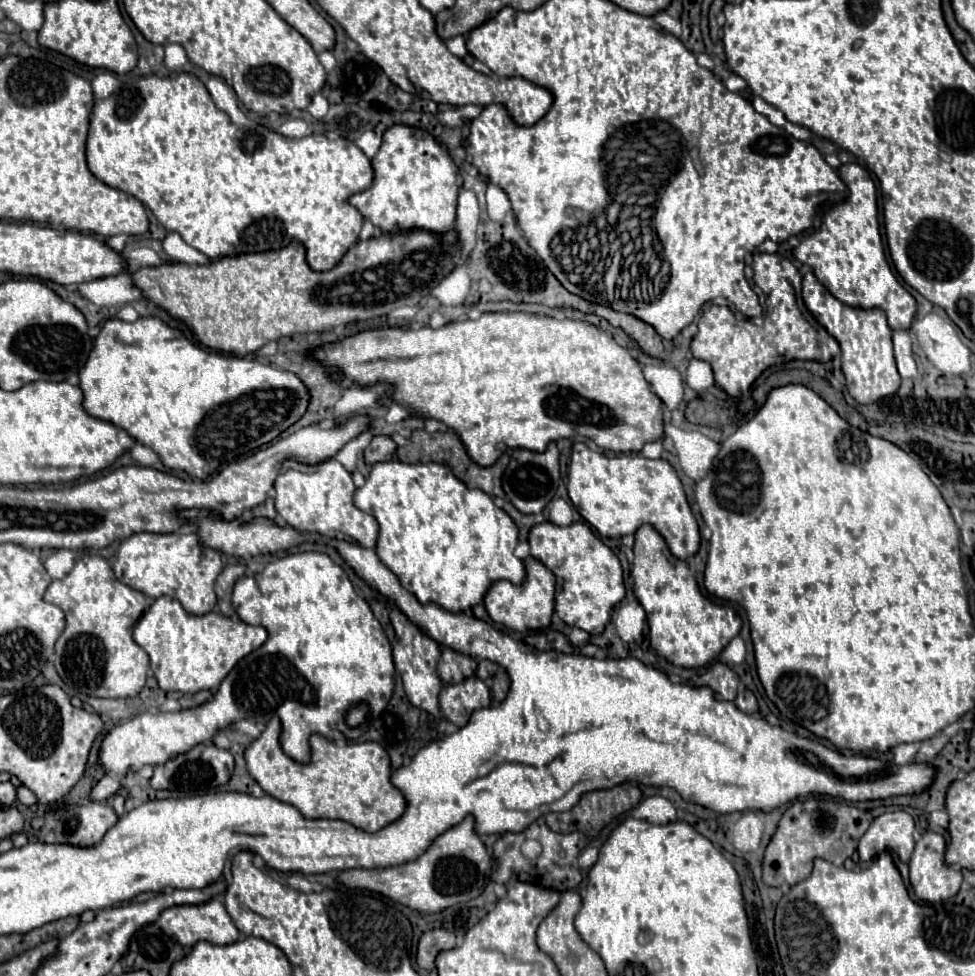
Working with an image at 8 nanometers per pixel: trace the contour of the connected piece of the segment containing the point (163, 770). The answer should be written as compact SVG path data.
M200 743L188 753L158 765L154 769L154 777L150 779L150 785L154 789L168 789L168 791L178 791L186 795L204 795L220 785L226 785L232 777L232 771L234 771L234 757L230 755L230 751L218 749L212 743Z

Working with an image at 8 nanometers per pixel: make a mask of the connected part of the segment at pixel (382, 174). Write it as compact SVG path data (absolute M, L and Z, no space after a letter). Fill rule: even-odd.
M392 125L384 131L384 141L372 159L374 183L350 197L364 219L380 227L384 233L398 229L426 229L432 233L444 233L454 227L456 221L456 197L458 197L458 165L452 161L448 149L436 141L428 131L408 125Z

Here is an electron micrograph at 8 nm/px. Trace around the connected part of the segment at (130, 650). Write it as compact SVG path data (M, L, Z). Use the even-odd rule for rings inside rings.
M98 555L82 557L74 569L60 581L52 581L52 585L46 589L44 599L48 603L58 605L66 613L66 629L58 639L56 645L56 657L54 667L62 681L90 697L136 697L142 687L146 685L146 671L150 665L148 653L132 641L132 627L146 611L149 601L146 595L126 585L122 585L118 579L114 579L112 567Z

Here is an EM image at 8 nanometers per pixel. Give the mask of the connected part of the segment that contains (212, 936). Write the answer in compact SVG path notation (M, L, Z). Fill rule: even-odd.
M212 899L204 905L176 905L176 907L170 907L170 909L162 911L156 925L162 931L166 931L166 935L170 935L174 941L178 941L182 947L194 947L198 941L210 941L214 945L228 945L228 943L238 941L238 937L240 937L236 925L232 923L230 915L226 913L224 903L220 903L218 899Z

